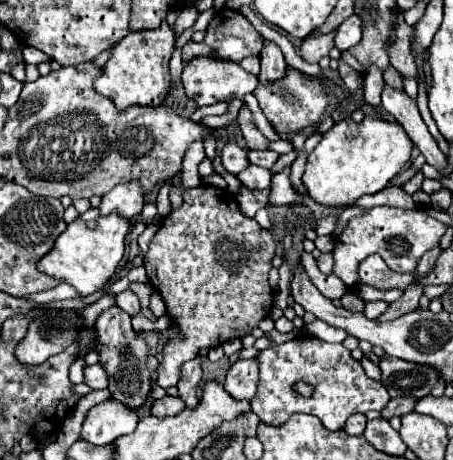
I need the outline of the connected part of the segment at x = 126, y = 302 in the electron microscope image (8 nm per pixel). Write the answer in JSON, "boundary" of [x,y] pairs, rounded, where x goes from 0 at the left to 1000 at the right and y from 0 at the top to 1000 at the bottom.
{"boundary":[[[272,633],[272,637],[263,637],[263,667],[272,672],[272,676],[280,676],[285,685],[307,685],[311,680],[311,663],[307,663],[307,650],[302,650],[302,641],[294,637],[294,633]]]}

